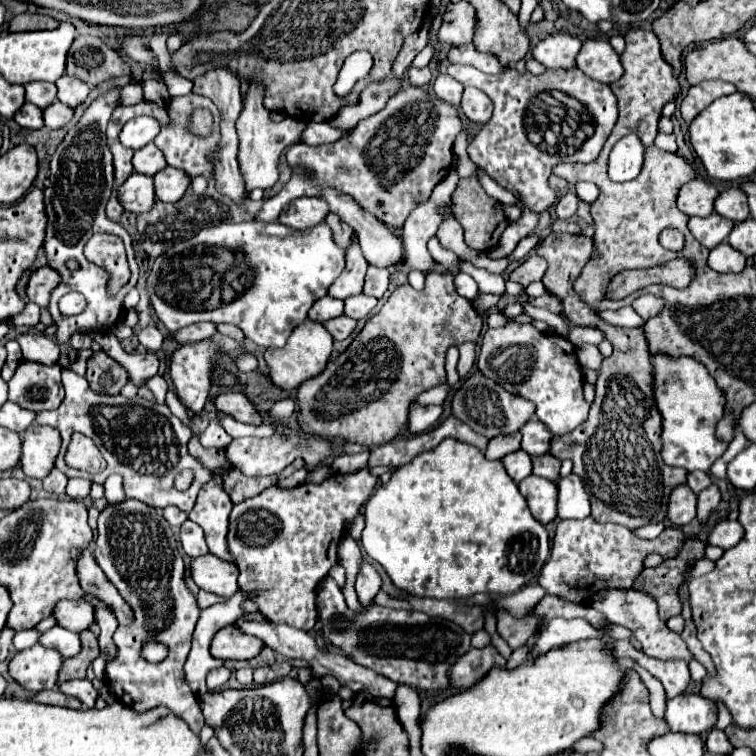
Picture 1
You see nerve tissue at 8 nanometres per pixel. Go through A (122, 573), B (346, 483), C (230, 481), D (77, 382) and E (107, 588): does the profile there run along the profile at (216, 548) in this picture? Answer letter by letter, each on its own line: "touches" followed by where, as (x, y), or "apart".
A: apart
B: touches (226, 534)
C: touches (225, 490)
D: touches (198, 492)
E: apart

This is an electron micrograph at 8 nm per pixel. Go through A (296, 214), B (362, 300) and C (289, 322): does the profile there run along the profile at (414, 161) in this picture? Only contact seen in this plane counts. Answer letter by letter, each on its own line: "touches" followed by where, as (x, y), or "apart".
A: touches (292, 200)
B: apart
C: touches (265, 222)

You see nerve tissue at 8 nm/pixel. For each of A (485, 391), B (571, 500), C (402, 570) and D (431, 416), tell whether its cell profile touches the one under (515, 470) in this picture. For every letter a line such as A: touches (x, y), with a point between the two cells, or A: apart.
A: apart
B: apart
C: touches (507, 472)
D: apart

